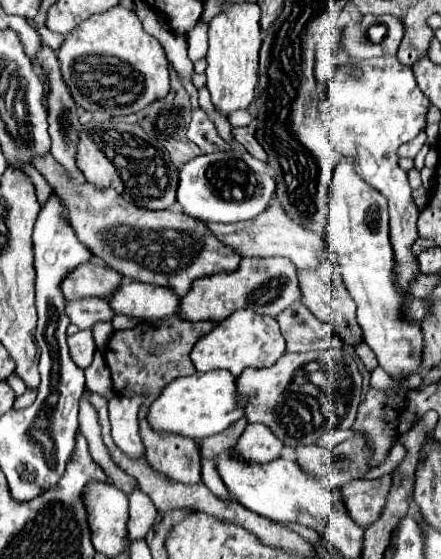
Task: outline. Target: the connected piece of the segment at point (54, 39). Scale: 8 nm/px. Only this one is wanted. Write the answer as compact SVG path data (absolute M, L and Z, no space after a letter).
M28 20L29 23L35 28L38 29L38 33L40 33L40 37L42 37L42 41L46 43L46 45L50 45L54 51L58 51L60 49L60 43L64 41L64 37L61 34L48 31L48 29L44 29L44 27L40 27L36 25L33 20Z

